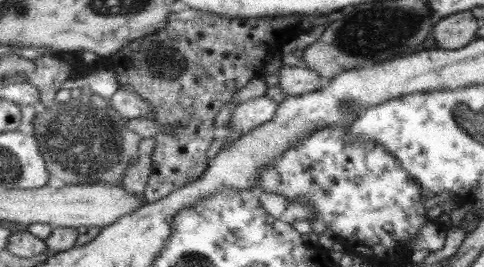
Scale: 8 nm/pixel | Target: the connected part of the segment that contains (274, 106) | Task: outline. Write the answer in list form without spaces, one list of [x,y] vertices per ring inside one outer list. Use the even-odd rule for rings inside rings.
[[[264,95],[241,103],[232,114],[229,129],[248,133],[257,126],[271,121],[277,113],[279,103]]]

